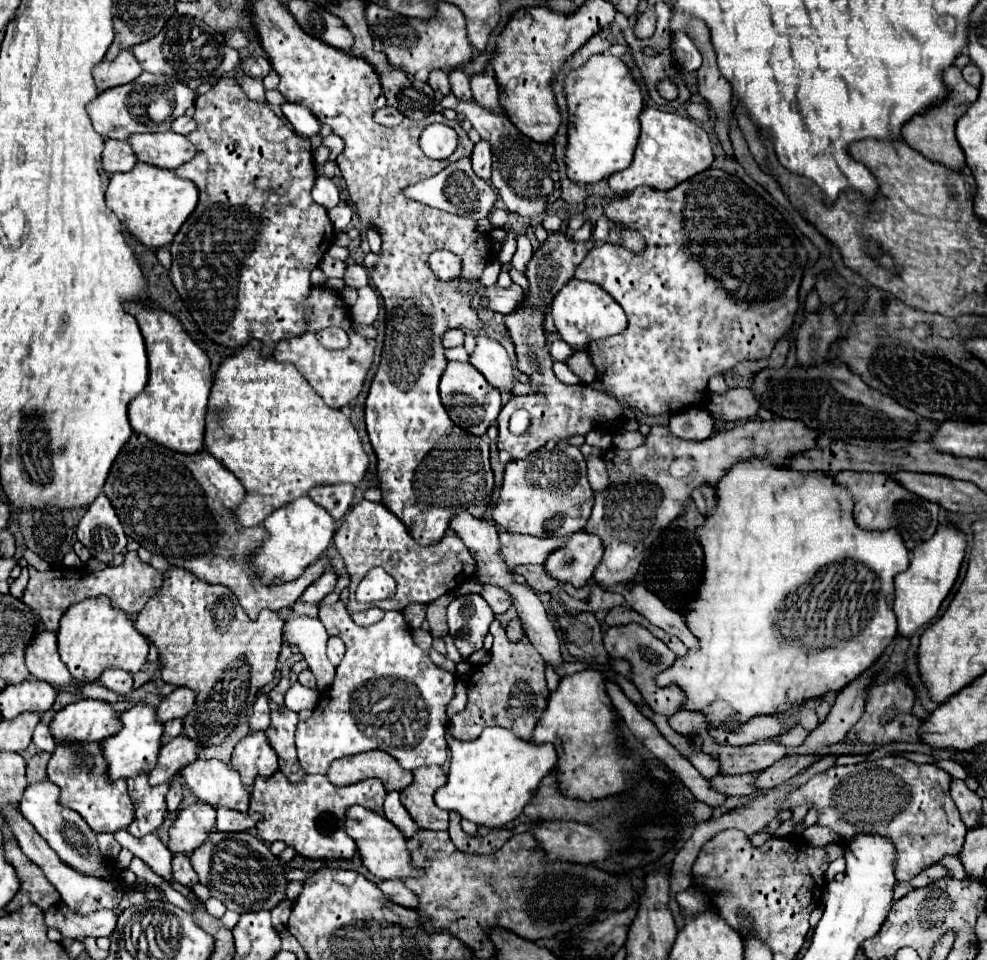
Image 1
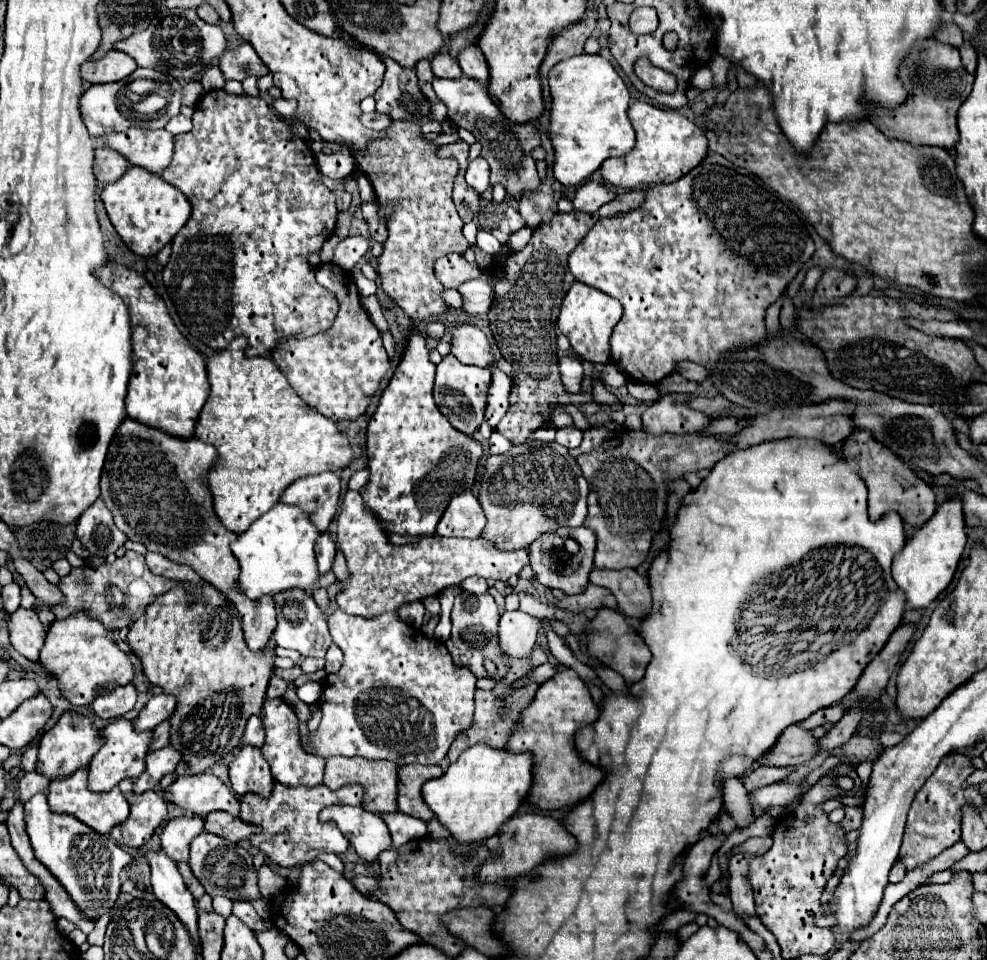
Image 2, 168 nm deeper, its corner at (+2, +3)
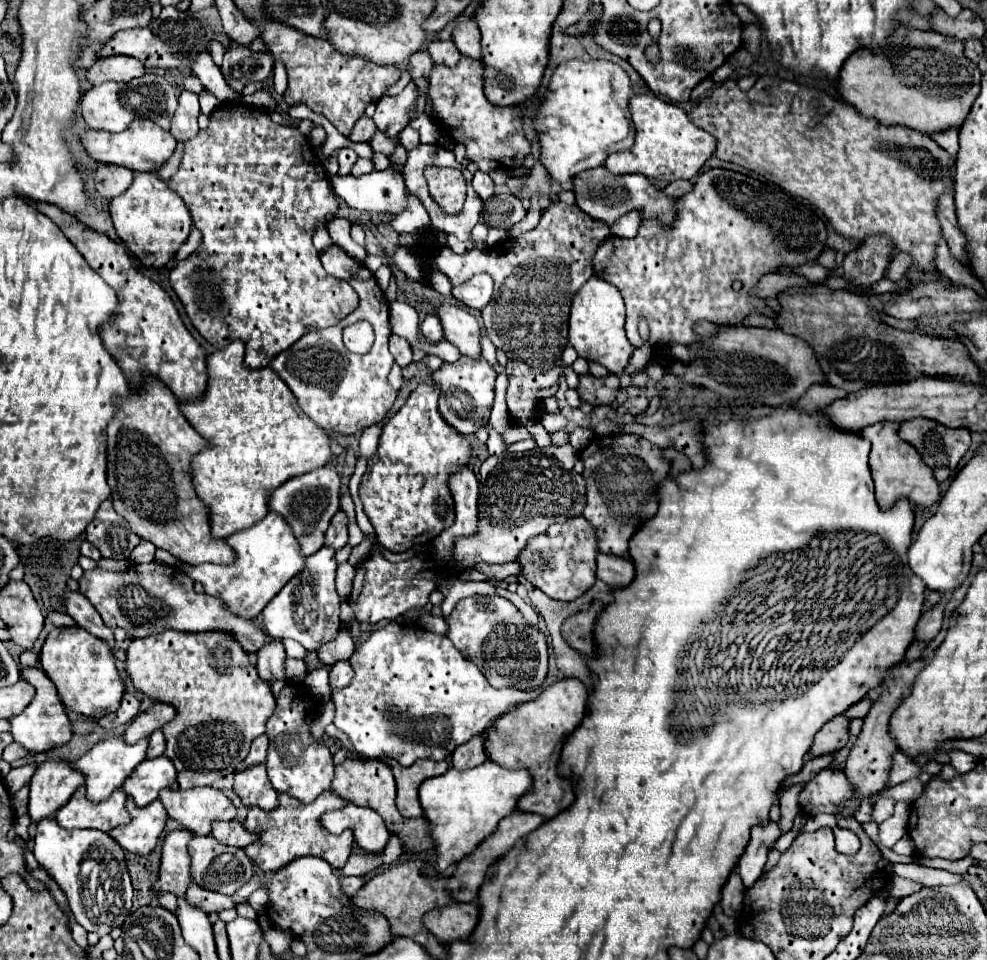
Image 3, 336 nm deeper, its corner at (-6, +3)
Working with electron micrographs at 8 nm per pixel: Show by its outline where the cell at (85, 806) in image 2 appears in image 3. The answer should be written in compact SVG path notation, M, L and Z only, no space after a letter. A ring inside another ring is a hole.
M80 786L56 812L56 820L62 828L96 828L108 832L130 822L130 814L126 810L126 794L122 790L114 790L108 800L90 802L86 798L86 788Z

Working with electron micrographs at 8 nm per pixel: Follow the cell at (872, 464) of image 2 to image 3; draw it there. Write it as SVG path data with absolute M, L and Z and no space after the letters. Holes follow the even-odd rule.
M878 422L862 430L862 436L872 442L870 470L876 484L876 502L882 510L888 510L900 498L906 498L916 508L930 508L940 500L940 486L920 454L908 442L898 438L898 426L898 422Z

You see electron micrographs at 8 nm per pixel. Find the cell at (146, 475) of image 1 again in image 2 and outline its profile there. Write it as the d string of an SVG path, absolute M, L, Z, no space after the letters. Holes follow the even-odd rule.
M126 416L108 446L108 454L106 454L106 462L104 462L104 470L102 470L102 480L100 480L102 500L106 502L108 510L112 512L116 526L130 540L142 542L150 552L158 552L172 562L190 566L196 574L200 574L200 578L204 578L212 586L216 586L216 590L220 590L228 598L228 602L232 602L236 606L236 610L240 612L246 644L252 652L258 652L258 650L266 650L270 646L268 642L270 642L272 632L276 628L276 608L274 608L272 596L250 600L238 590L240 566L238 566L236 556L230 550L230 542L238 534L226 530L220 524L220 520L216 518L214 508L212 508L212 494L210 494L208 480L206 480L208 470L212 468L216 458L218 456L214 452L214 446L204 444L196 436L176 438L164 430L146 426L146 424Z

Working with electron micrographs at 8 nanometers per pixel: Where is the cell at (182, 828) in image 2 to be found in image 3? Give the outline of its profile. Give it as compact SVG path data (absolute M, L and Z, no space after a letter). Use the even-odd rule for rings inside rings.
M172 830L162 846L162 870L154 890L168 890L176 896L184 896L190 882L190 854L188 842L192 840L190 830Z

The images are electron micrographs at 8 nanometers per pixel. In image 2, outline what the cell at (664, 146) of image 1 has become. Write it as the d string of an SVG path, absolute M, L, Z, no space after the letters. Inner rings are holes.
M636 100L628 108L628 118L636 132L636 144L632 152L620 158L608 158L600 166L604 182L610 182L616 188L634 190L638 186L674 182L696 168L708 152L708 140L704 132L676 110L658 108L648 102Z

